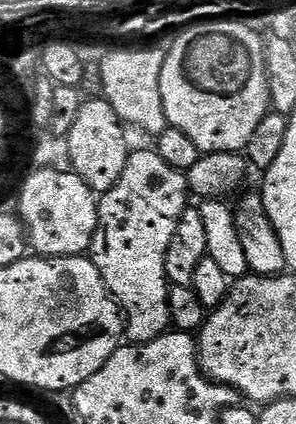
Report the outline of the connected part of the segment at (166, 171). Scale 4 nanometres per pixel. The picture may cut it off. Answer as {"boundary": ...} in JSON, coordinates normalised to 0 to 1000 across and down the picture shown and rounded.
{"boundary":[[[517,354],[443,361],[405,425],[331,479],[311,613],[385,691],[419,743],[419,788],[443,809],[510,807],[578,776],[561,597],[595,528],[635,491],[632,413],[541,377]]]}

